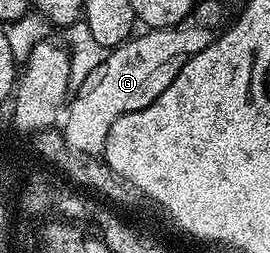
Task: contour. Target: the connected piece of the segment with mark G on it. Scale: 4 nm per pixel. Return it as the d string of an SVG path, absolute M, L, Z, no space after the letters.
M190 20L178 26L167 26L161 30L148 28L143 32L145 34L137 33L120 46L111 47L104 55L104 62L98 64L90 76L86 76L81 86L75 87L74 97L66 106L62 133L65 144L76 154L103 155L106 136L110 136L114 120L154 104L154 100L158 100L158 96L162 96L162 92L174 84L174 76L178 76L189 58L198 56L198 52L202 52L218 37L210 24Z

